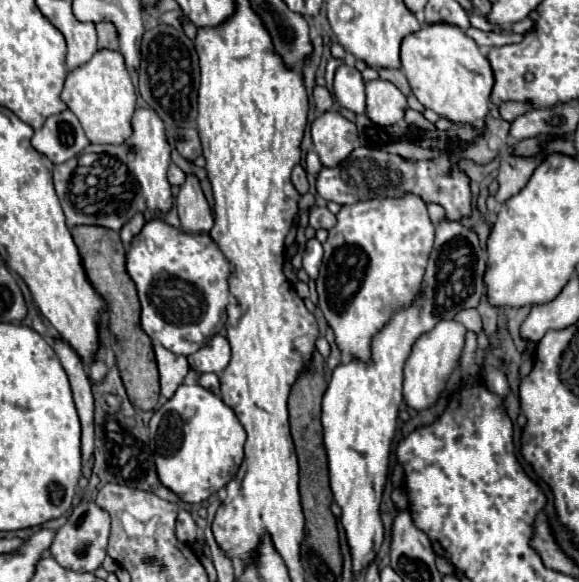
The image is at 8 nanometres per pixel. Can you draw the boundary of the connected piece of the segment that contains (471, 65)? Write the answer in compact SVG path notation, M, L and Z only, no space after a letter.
M439 23L427 25L421 31L407 35L401 43L401 65L413 95L423 107L453 123L473 125L475 129L485 125L491 91L495 85L493 69L489 59L479 51L477 43L469 39L459 27Z

